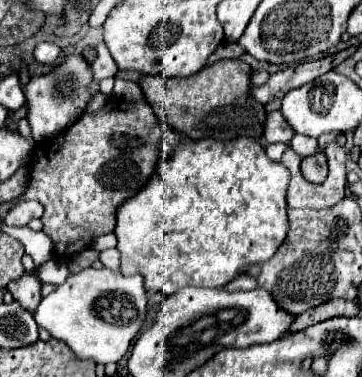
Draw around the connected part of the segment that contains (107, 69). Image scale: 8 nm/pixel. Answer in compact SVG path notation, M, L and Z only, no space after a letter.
M104 42L98 44L96 50L98 50L98 56L96 56L94 64L92 64L94 80L102 80L102 78L106 78L106 76L116 76L118 68L116 68L116 64L112 62L112 56L110 56L106 44L104 44Z

